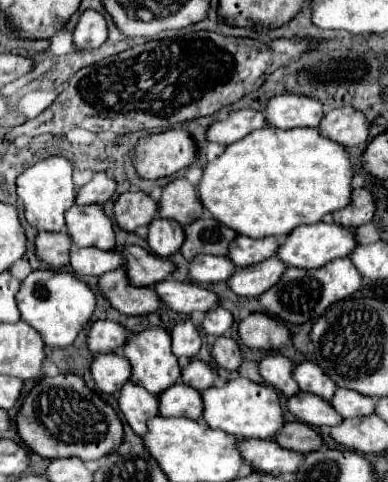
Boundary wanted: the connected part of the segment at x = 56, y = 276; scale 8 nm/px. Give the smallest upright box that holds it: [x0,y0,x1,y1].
[16,268,96,348]

